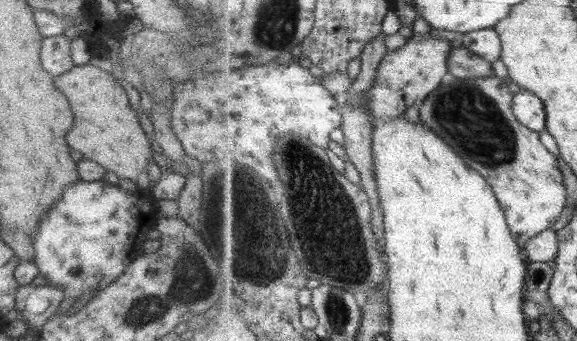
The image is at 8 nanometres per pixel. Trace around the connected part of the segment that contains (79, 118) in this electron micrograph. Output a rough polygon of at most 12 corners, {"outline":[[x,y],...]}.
{"outline":[[91,64],[53,77],[71,149],[135,181],[152,160],[121,84]]}

